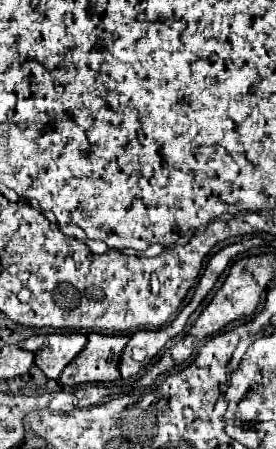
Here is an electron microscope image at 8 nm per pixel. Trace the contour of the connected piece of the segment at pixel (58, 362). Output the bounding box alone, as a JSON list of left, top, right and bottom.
[26,332,86,378]

